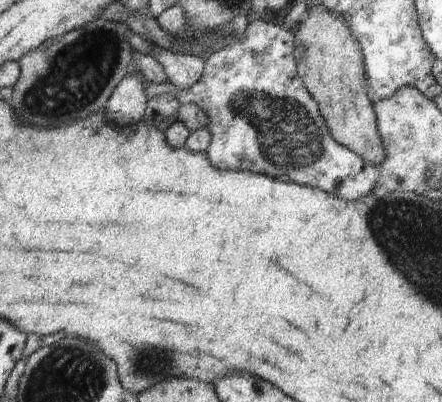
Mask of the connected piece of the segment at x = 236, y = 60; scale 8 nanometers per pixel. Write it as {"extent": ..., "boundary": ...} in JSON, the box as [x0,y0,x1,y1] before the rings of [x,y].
{"extent":[145,19,379,201],"boundary":[[[259,19],[248,23],[242,36],[234,37],[236,43],[210,54],[203,61],[200,78],[189,89],[178,90],[170,82],[151,84],[145,89],[145,96],[170,92],[177,95],[180,104],[197,105],[206,114],[208,121],[204,128],[210,134],[210,141],[204,153],[216,169],[264,173],[284,183],[321,189],[344,201],[368,195],[376,185],[379,169],[330,137],[316,102],[298,77],[293,58],[293,32]]]}

